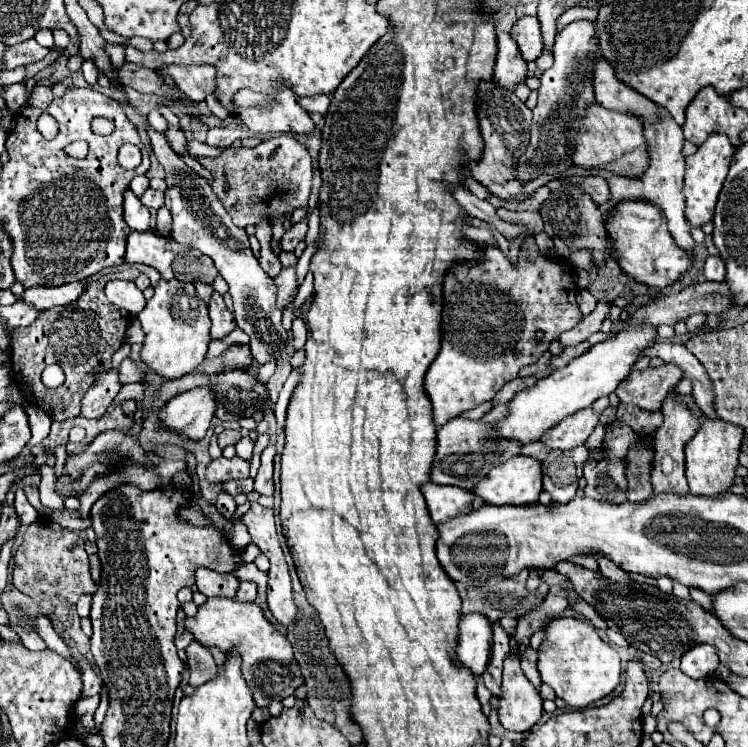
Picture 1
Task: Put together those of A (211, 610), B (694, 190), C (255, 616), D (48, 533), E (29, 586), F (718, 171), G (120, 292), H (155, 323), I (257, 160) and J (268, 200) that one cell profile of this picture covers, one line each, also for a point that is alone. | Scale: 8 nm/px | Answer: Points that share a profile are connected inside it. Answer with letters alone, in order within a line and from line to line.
A C
B F
D E
G
H
I J

